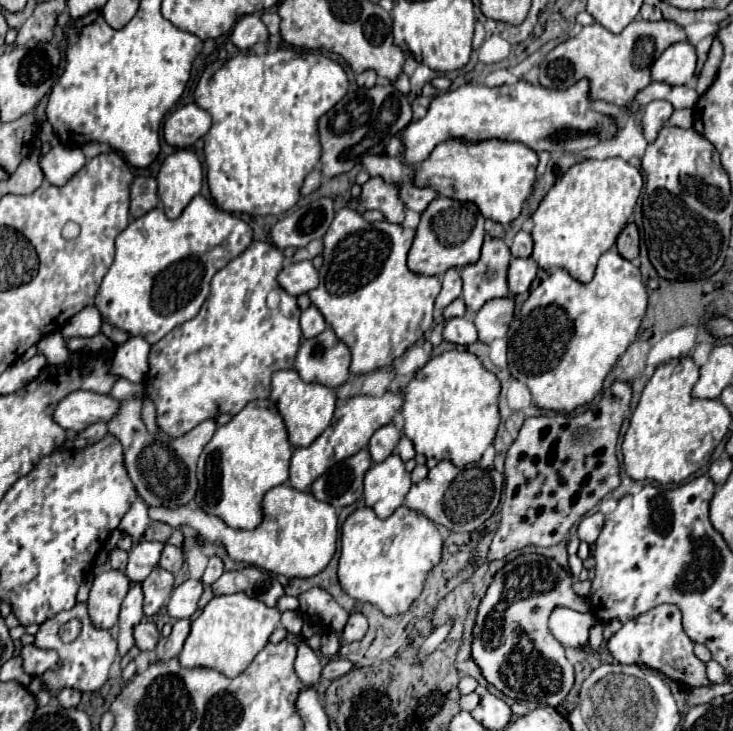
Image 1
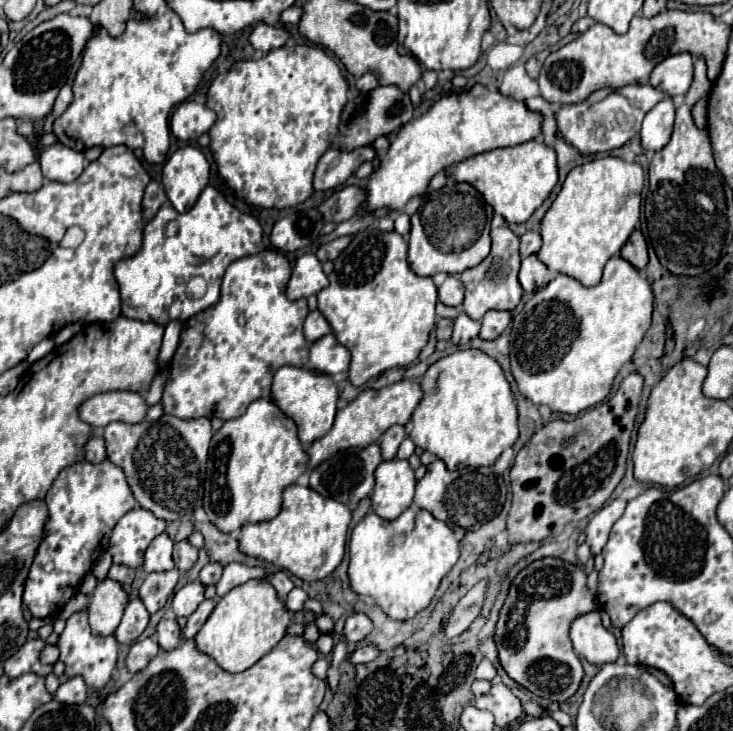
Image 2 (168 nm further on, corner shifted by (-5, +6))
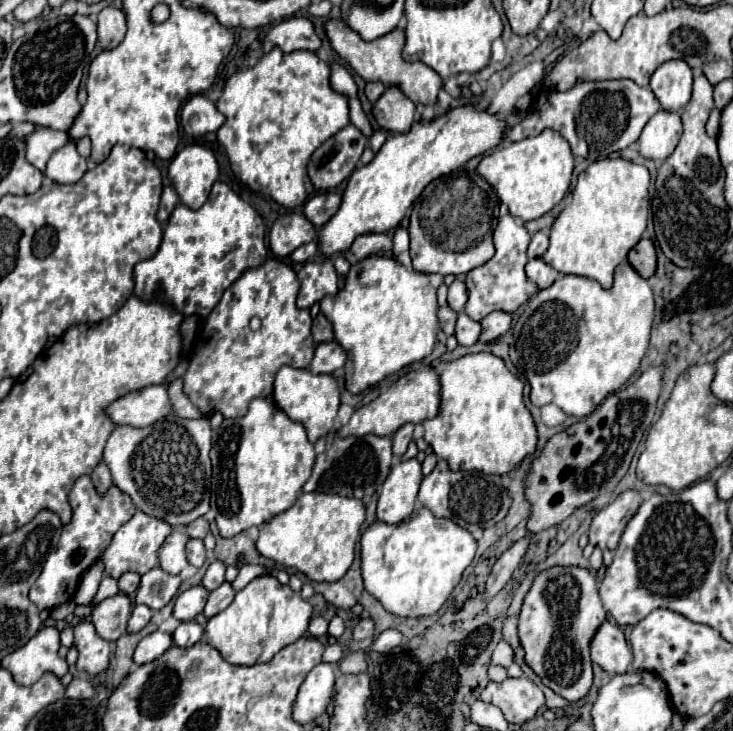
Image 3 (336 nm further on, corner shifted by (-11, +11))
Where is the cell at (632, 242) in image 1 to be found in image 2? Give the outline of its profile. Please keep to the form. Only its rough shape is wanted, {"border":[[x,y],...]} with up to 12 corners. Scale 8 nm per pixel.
{"border":[[634,231],[620,257],[636,269],[648,265],[644,235]]}

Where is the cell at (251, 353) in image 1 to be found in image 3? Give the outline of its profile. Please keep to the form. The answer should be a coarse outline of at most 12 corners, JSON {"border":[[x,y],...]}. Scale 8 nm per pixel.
{"border":[[268,258],[202,324],[184,394],[240,418],[308,368],[298,276]]}

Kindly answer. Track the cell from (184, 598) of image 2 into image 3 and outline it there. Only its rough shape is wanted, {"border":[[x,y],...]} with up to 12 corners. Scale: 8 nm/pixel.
{"border":[[192,586],[176,598],[174,618],[194,620],[208,598],[204,586]]}

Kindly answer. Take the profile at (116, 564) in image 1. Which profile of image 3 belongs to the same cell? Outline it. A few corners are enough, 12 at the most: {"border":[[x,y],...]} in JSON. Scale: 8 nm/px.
{"border":[[126,572],[118,580],[120,592],[136,592],[142,576]]}

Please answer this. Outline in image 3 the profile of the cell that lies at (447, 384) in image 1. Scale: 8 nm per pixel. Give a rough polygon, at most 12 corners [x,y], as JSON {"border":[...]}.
{"border":[[490,352],[446,364],[424,440],[450,470],[536,450],[522,382]]}

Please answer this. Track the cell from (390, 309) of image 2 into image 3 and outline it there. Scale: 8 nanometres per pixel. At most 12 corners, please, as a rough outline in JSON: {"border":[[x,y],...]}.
{"border":[[384,254],[320,310],[352,394],[430,356],[428,274]]}

